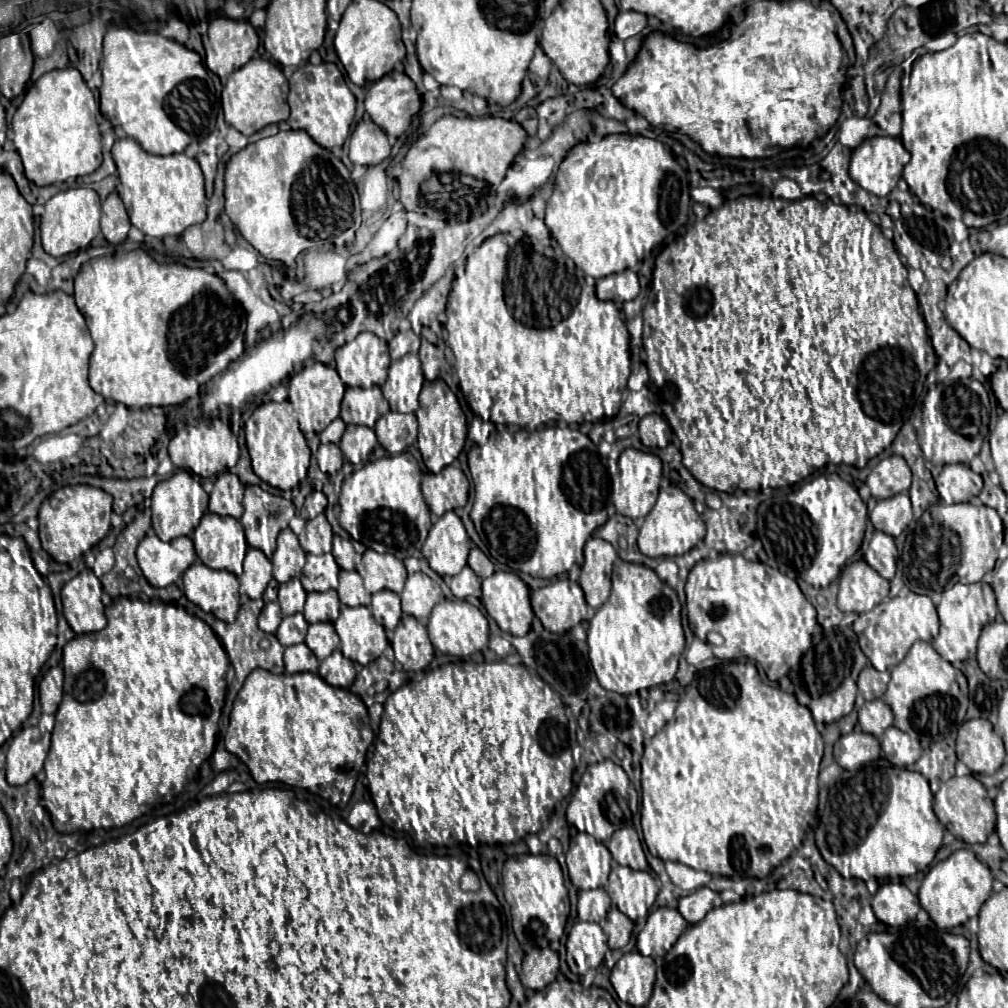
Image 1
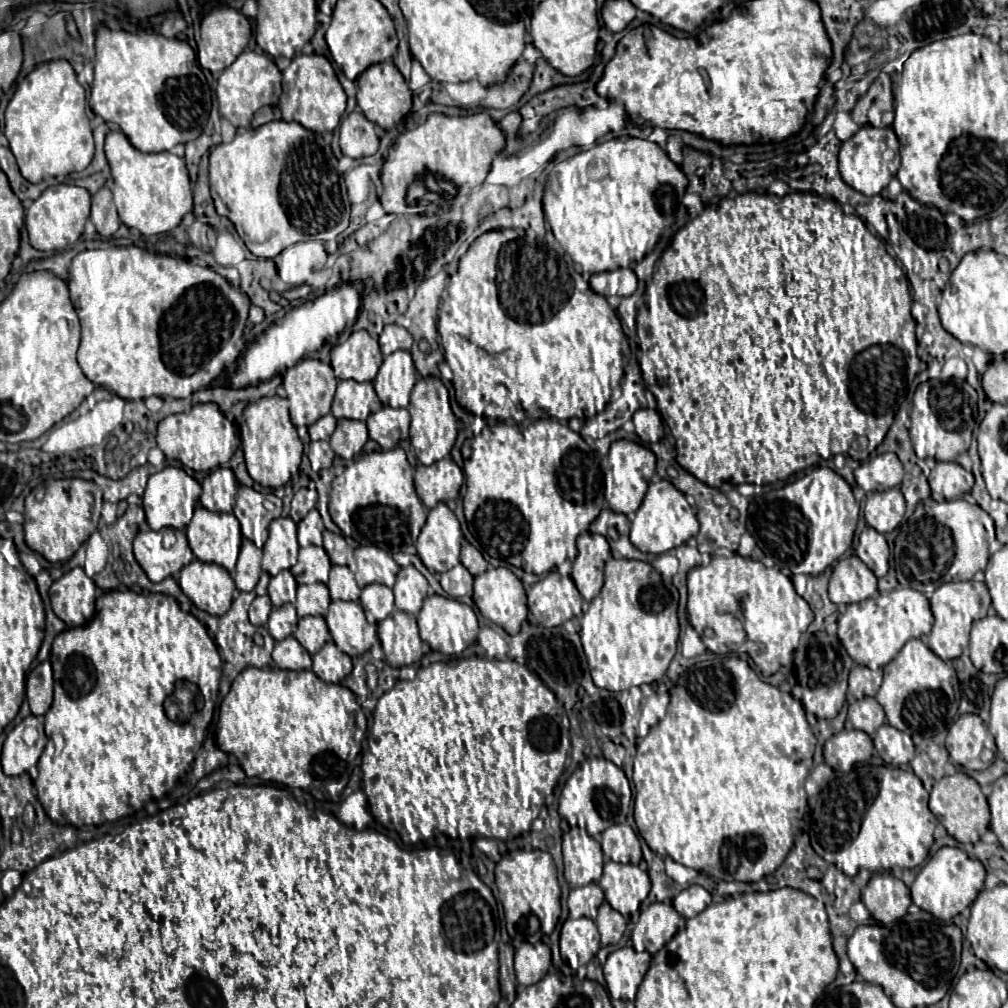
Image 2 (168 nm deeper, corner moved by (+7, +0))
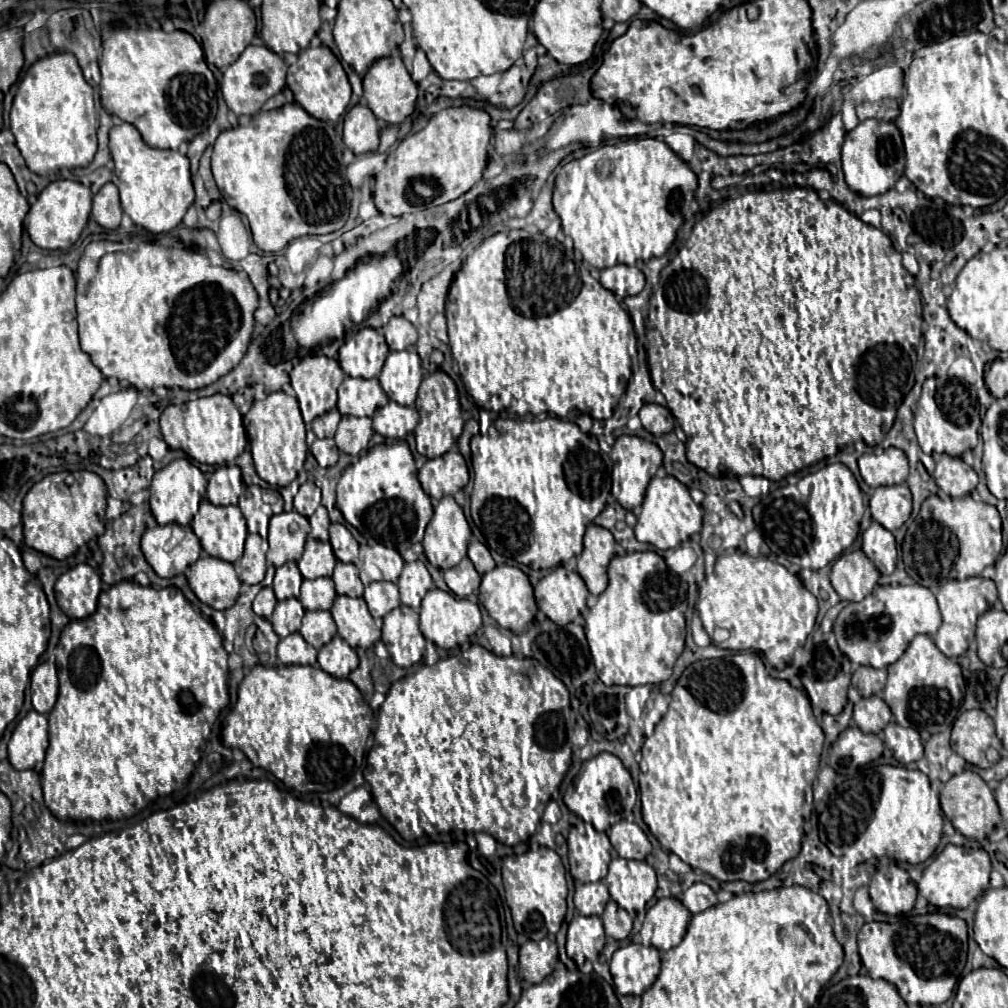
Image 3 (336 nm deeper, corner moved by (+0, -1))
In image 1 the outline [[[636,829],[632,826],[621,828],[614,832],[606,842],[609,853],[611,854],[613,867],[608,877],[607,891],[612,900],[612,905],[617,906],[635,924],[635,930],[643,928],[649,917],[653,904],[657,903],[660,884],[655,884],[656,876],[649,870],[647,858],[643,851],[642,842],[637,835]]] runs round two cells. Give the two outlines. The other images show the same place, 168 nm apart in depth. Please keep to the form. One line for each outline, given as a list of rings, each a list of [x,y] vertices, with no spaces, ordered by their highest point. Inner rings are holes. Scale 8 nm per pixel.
[[[632,826],[614,832],[606,842],[613,864],[627,866],[633,870],[649,870],[642,842]]]
[[[613,864],[608,877],[607,891],[612,905],[617,906],[635,924],[635,930],[643,928],[653,904],[657,903],[660,884],[650,870],[633,870]]]

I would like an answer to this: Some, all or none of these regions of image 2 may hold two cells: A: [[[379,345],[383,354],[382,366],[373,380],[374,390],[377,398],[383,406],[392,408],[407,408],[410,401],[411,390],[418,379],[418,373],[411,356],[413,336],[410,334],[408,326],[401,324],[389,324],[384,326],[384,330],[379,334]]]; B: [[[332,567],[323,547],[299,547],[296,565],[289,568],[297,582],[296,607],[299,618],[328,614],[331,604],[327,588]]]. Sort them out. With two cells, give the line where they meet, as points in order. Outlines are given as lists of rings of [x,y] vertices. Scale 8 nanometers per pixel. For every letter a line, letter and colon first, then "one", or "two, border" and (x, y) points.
A: two, border (410, 351), (397, 349), (383, 357)
B: two, border (297, 585), (316, 582), (326, 585)

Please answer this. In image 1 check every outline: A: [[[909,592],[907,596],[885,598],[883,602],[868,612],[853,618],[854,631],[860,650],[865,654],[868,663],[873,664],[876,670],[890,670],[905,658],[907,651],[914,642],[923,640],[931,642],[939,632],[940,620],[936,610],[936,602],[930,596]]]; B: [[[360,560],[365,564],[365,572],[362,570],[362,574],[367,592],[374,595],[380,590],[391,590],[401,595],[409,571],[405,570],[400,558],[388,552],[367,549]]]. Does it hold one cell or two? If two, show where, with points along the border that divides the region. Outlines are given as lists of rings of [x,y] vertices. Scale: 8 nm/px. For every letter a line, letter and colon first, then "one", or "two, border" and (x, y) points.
A: one
B: one

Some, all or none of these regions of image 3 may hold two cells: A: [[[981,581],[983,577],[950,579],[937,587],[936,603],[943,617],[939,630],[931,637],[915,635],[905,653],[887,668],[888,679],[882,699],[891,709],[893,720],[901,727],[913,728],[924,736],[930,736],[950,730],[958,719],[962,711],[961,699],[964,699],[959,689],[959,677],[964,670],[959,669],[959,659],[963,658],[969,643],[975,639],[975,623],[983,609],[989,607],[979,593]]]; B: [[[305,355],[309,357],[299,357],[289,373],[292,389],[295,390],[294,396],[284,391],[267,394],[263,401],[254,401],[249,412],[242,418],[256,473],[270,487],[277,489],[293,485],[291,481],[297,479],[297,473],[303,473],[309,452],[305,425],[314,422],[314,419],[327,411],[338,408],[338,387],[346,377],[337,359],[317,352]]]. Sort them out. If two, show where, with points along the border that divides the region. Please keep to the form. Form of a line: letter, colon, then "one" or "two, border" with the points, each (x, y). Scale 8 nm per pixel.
A: two, border (931, 637), (934, 644), (946, 656), (958, 659)
B: two, border (295, 395), (301, 416), (306, 424)

